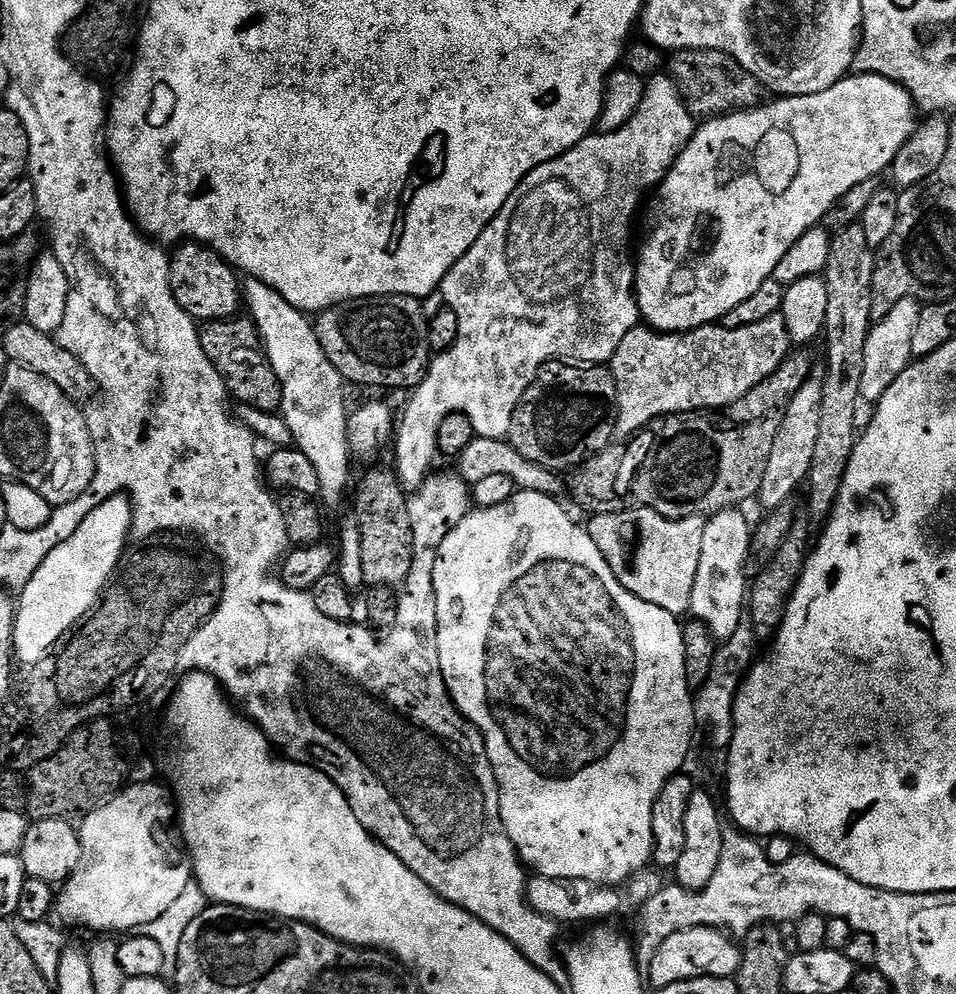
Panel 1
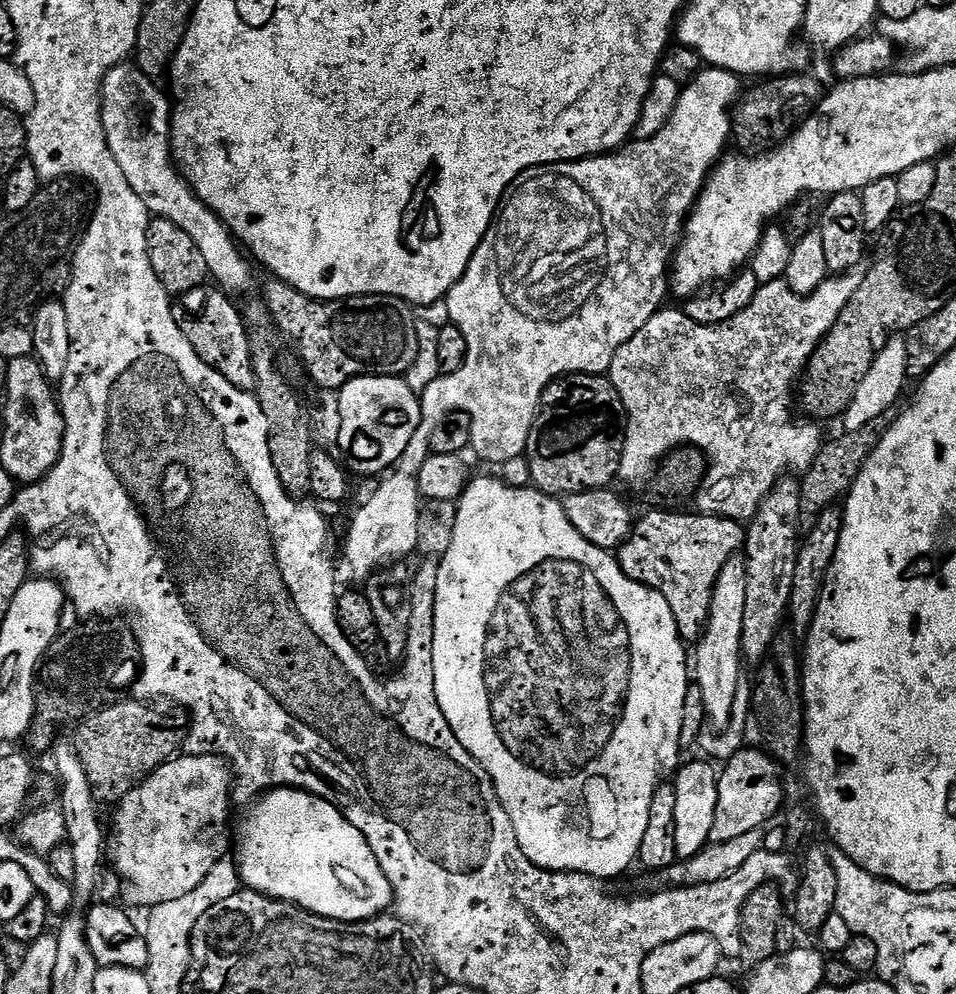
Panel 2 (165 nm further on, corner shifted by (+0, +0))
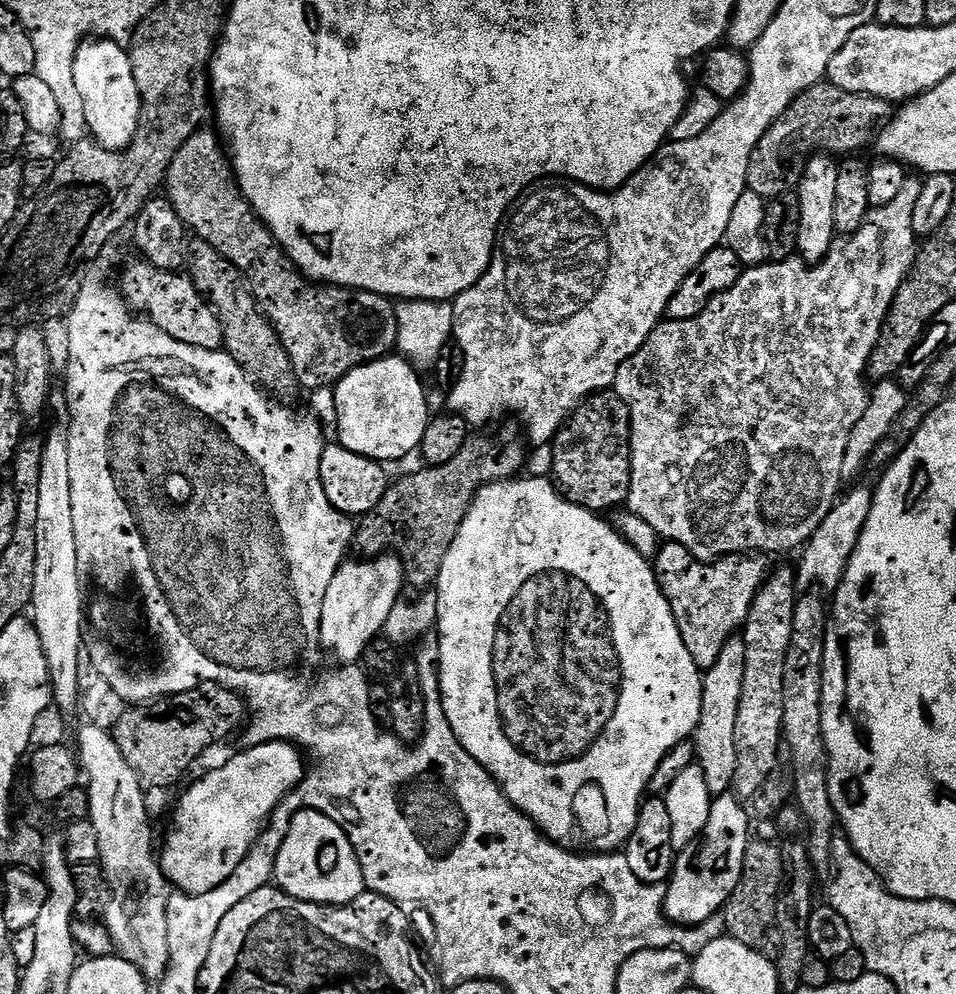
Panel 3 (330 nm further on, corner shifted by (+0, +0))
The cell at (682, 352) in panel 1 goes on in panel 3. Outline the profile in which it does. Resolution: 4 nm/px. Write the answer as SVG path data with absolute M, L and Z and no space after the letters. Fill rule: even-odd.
M910 178L906 182L906 186L902 186L898 198L894 198L894 202L890 202L890 206L871 209L864 225L857 232L853 232L851 236L837 239L833 243L831 250L825 254L819 264L809 266L805 261L793 258L745 267L740 273L738 282L734 282L734 286L730 286L730 290L715 296L702 310L702 314L698 314L689 320L665 319L656 325L656 328L648 335L642 347L626 362L622 362L622 366L616 375L614 391L616 395L622 398L622 402L628 405L628 417L632 420L632 473L630 474L630 490L628 491L626 508L627 511L637 515L638 518L642 518L647 525L652 526L661 541L686 546L686 550L690 550L690 554L695 560L711 562L720 560L724 556L739 556L741 554L773 554L772 552L792 551L795 553L797 550L803 549L804 545L808 543L808 539L814 534L814 530L818 530L818 526L822 526L822 518L826 518L826 514L830 514L830 510L835 506L837 500L841 499L842 487L840 488L840 484L843 485L845 483L844 475L842 474L842 458L846 458L846 442L850 442L850 430L854 430L854 426L858 426L858 422L862 418L862 414L866 412L866 406L868 405L870 388L869 385L864 385L868 370L868 360L872 356L872 351L875 350L880 342L884 323L888 320L888 311L892 308L894 298L898 294L904 279L911 273L912 263L916 260L918 237L914 231L914 202L918 202L920 186L921 181L919 179ZM730 496L738 496L736 502L732 504L732 508L730 508Z

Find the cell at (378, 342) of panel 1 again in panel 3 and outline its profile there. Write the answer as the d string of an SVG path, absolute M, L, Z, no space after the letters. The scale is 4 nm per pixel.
M197 130L190 138L186 138L186 142L178 150L178 154L174 154L174 162L170 162L168 174L166 177L166 198L174 206L174 210L179 214L184 222L185 229L196 231L195 235L201 240L205 240L210 246L214 246L214 250L218 250L218 254L222 254L222 258L229 260L239 272L244 275L244 283L248 285L253 296L256 297L256 303L260 305L261 312L264 313L266 319L272 323L272 328L278 334L278 338L282 342L282 346L286 350L286 354L290 354L290 362L294 366L294 374L296 375L296 383L301 389L313 390L315 388L331 388L340 383L340 379L347 373L353 372L358 366L369 364L375 360L381 360L383 356L389 355L397 347L396 339L398 338L398 318L395 317L396 304L389 297L379 296L377 292L361 292L355 288L338 288L335 284L326 284L323 282L309 282L298 271L295 264L288 259L284 249L276 243L274 234L262 221L259 216L252 211L248 200L236 184L236 173L233 172L229 157L226 155L225 149L222 147L222 141L215 131L204 132L205 130Z

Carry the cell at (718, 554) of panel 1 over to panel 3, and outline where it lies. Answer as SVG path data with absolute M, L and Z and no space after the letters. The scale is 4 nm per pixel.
M733 638L722 646L714 666L703 673L702 714L694 733L696 760L702 774L706 774L706 786L713 797L725 795L734 778L734 725L738 723L738 702L742 698L742 674L746 670L746 646L743 639Z

